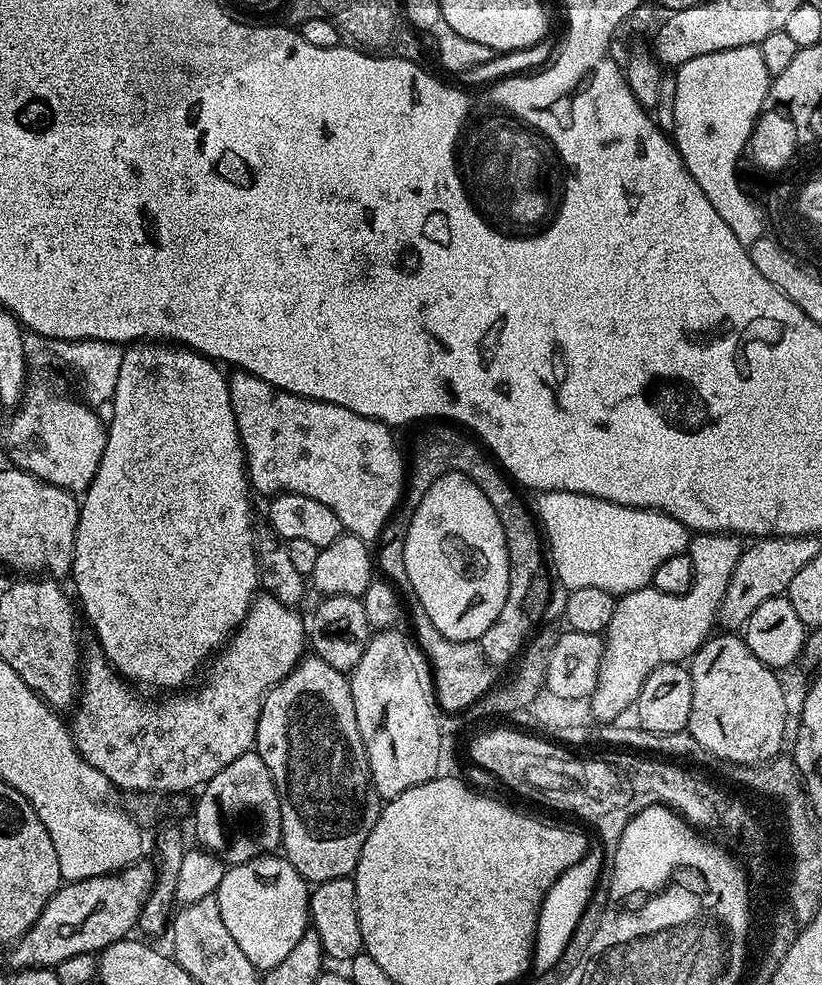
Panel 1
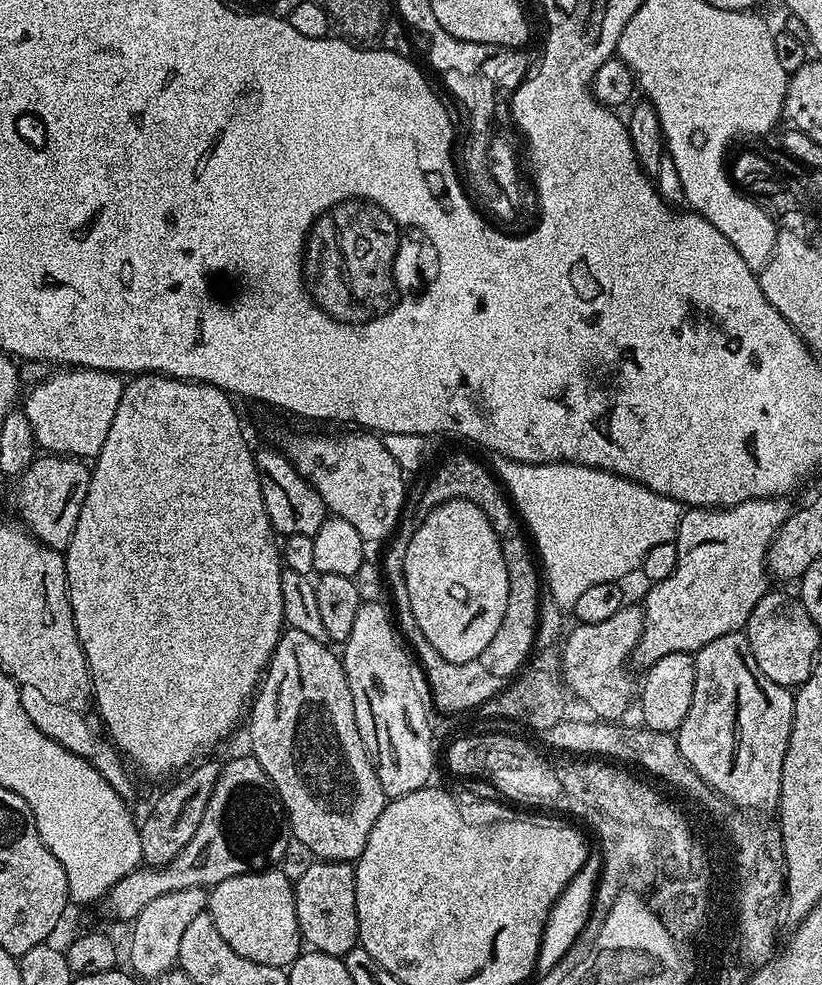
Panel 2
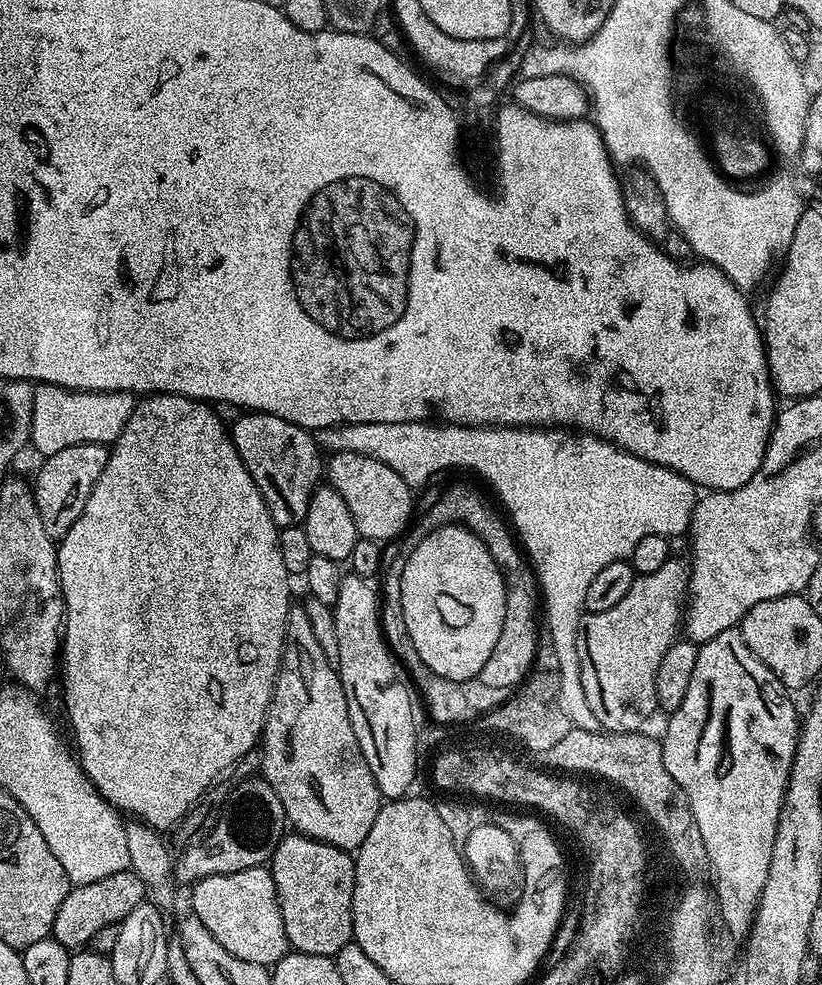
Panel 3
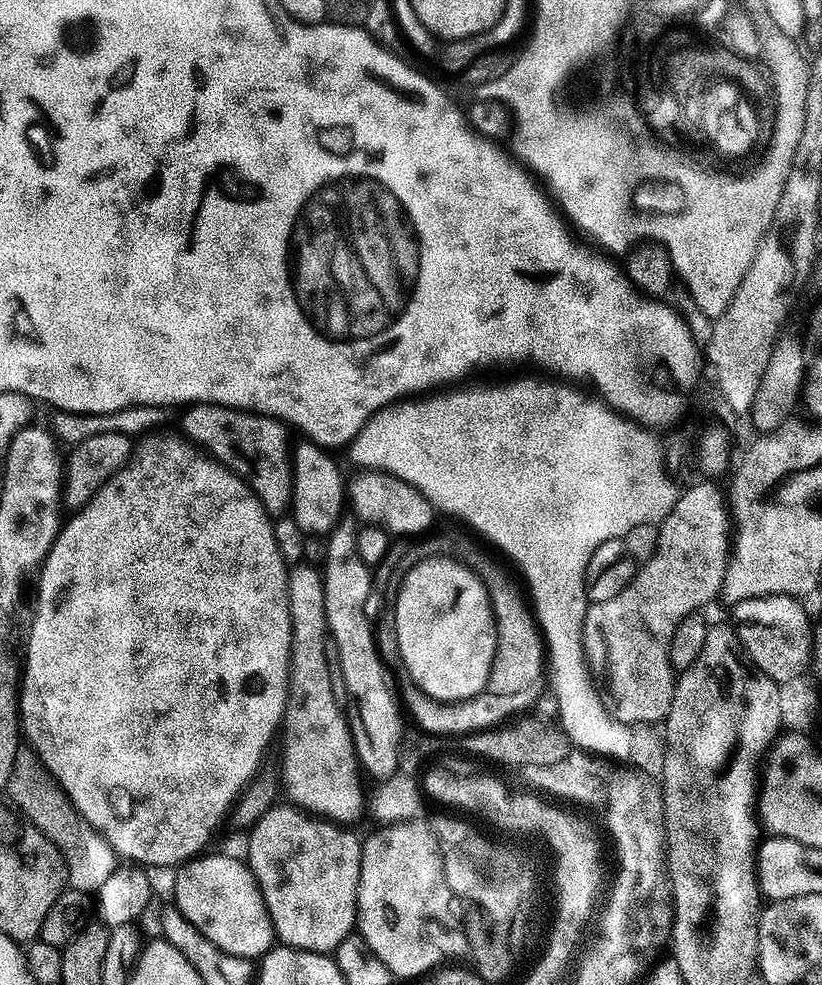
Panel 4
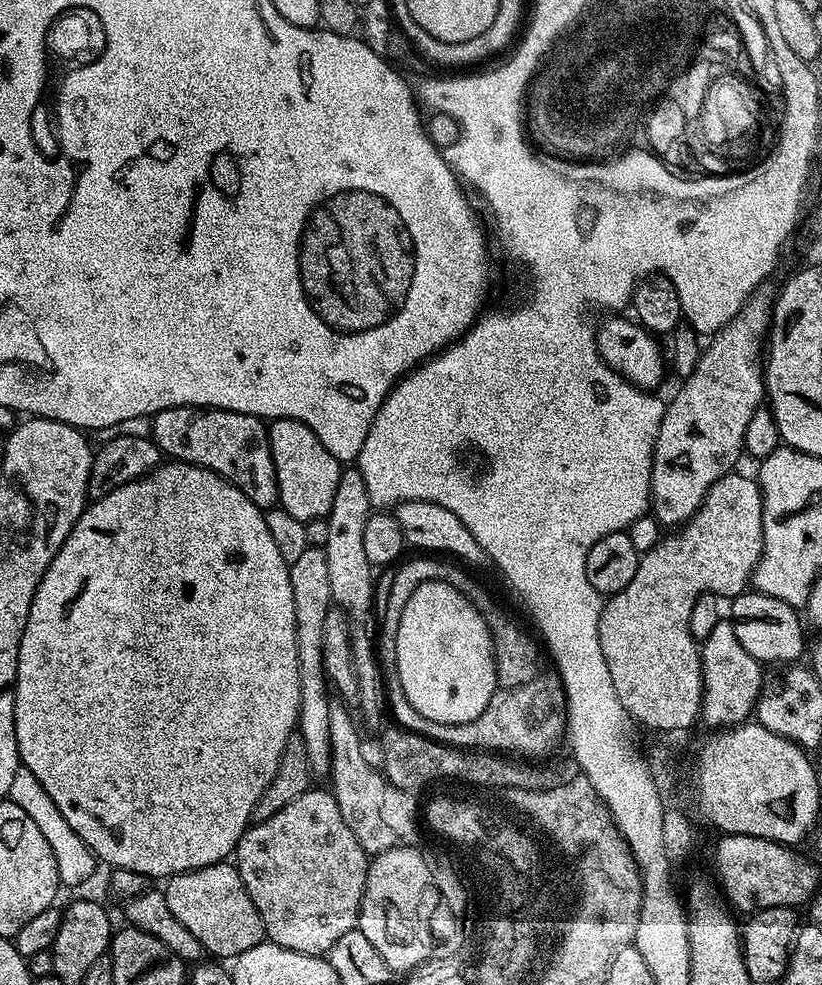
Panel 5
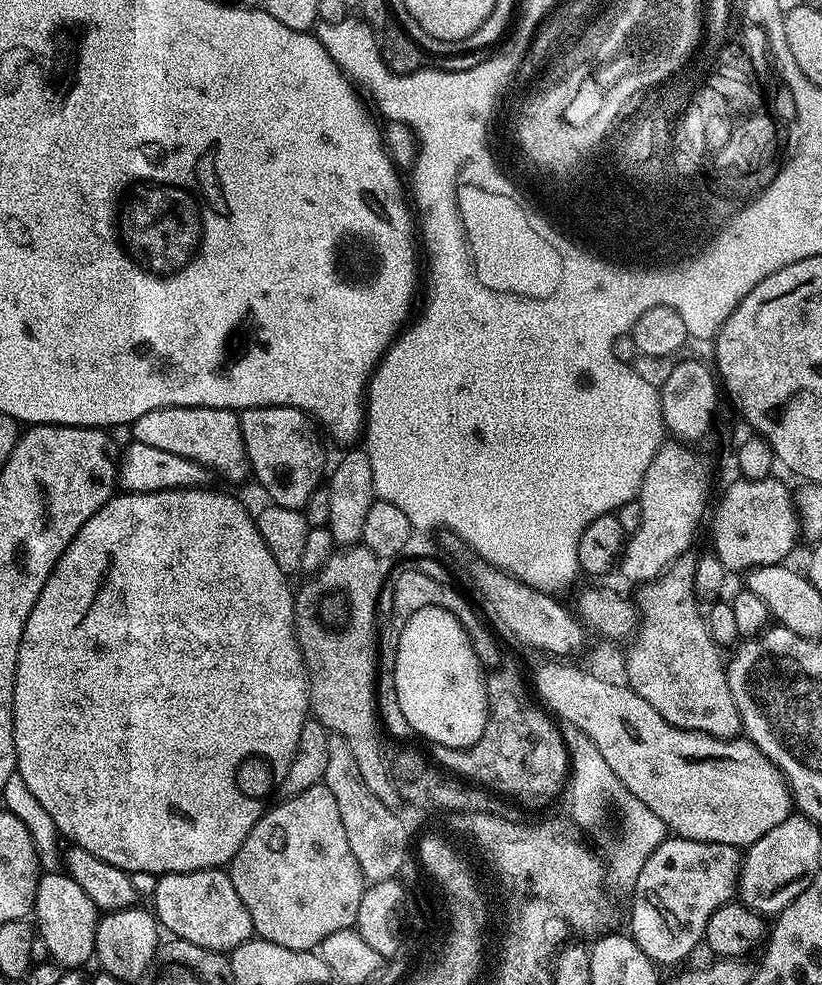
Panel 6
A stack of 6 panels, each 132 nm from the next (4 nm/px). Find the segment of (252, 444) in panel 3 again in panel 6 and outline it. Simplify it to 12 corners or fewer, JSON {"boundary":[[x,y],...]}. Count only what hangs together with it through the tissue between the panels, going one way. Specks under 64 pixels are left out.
{"boundary":[[159,408],[131,439],[224,480],[252,463],[230,408]]}

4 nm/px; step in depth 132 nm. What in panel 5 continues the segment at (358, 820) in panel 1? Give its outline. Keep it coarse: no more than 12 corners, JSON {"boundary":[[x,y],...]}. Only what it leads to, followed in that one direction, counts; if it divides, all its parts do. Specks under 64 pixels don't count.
{"boundary":[[309,546],[288,566],[294,590],[300,719],[313,773],[327,773],[330,685],[322,634],[330,562]]}

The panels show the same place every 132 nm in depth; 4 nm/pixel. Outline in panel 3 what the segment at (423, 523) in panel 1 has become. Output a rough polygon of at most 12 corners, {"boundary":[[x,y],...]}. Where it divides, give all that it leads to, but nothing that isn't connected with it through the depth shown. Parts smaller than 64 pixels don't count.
{"boundary":[[461,524],[402,574],[430,671],[475,680],[506,618],[504,573]]}

